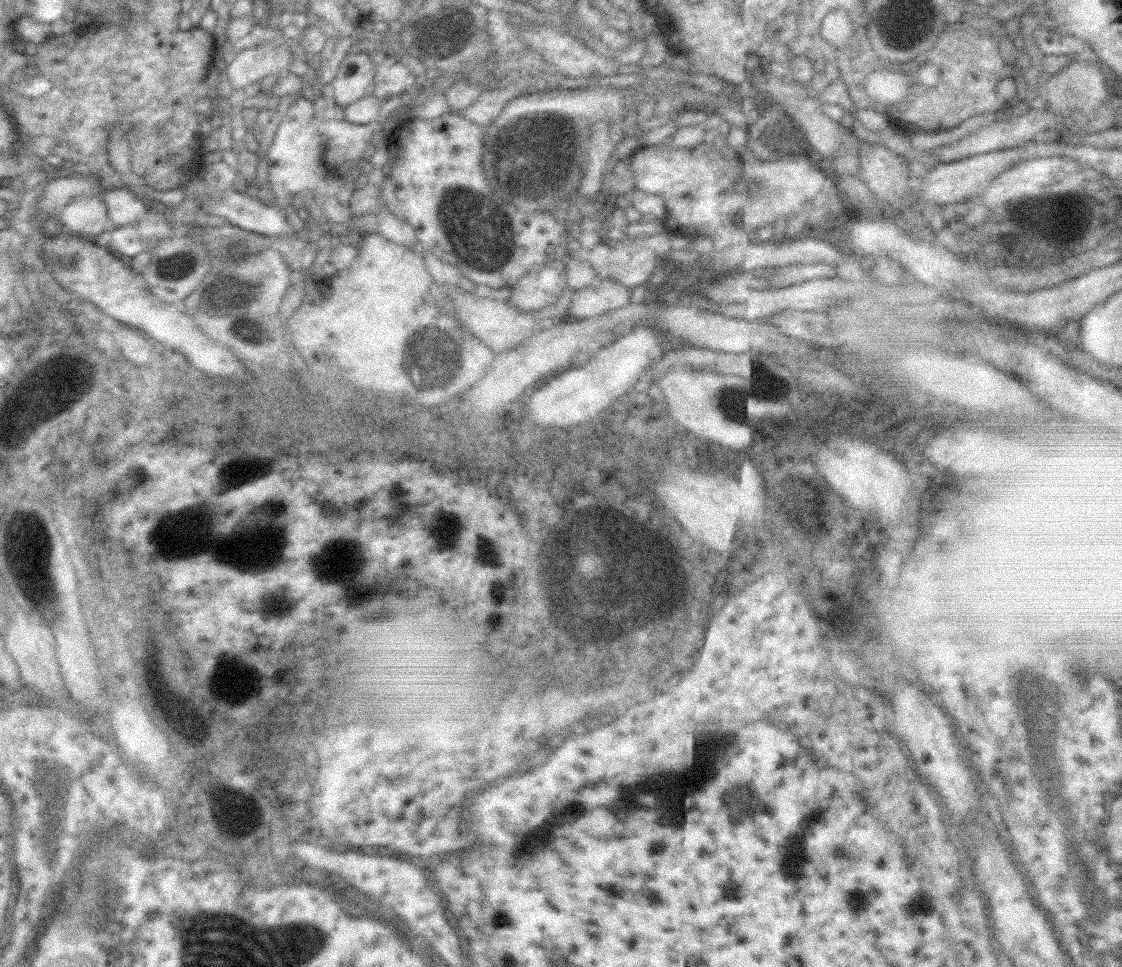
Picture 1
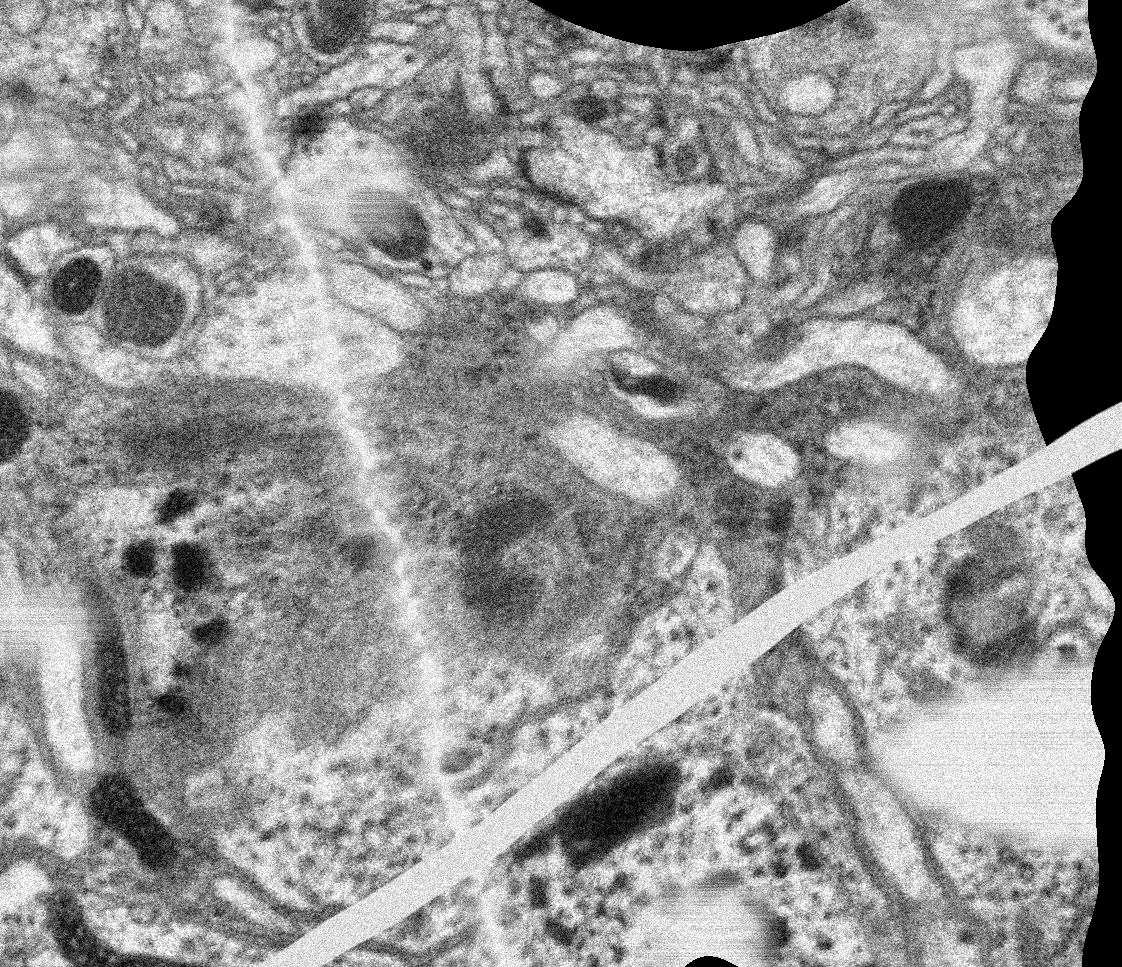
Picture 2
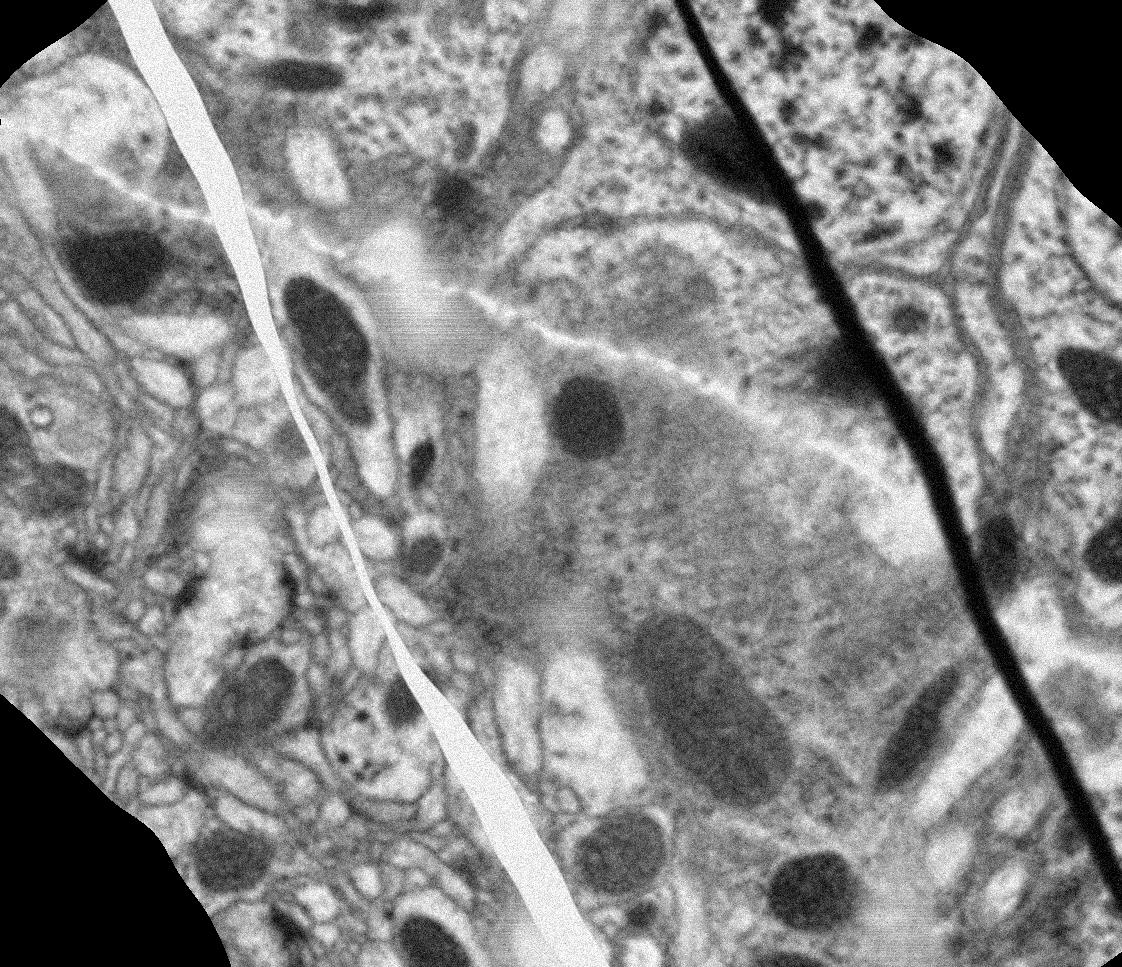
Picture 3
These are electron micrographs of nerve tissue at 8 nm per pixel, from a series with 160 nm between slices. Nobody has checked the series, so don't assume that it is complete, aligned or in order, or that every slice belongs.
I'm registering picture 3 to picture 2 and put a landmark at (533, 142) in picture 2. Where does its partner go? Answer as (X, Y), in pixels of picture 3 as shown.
(256, 629)

